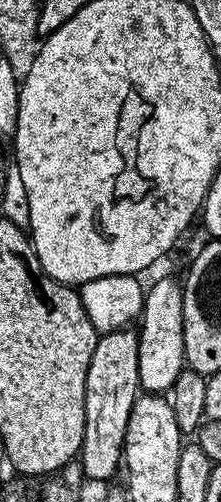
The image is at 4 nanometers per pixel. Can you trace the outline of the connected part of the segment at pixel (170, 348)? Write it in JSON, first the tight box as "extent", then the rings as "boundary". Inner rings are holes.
{"extent":[137,276,187,394],"boundary":[[[162,276],[154,285],[145,289],[142,298],[142,315],[140,317],[140,325],[137,329],[138,341],[140,342],[140,388],[146,394],[166,394],[169,393],[171,386],[176,382],[176,378],[181,374],[182,369],[187,367],[186,355],[184,354],[184,294],[182,293],[183,281],[181,279],[173,280],[170,276]]]}

